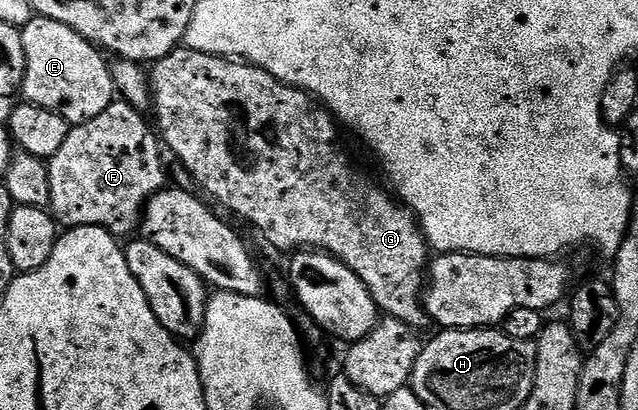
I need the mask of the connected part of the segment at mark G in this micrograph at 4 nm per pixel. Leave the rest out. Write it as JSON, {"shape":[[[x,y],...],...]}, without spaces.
{"shape":[[[179,49],[168,53],[163,59],[149,68],[150,93],[152,96],[152,115],[158,118],[156,131],[161,142],[186,166],[186,171],[199,183],[206,187],[206,191],[219,203],[219,208],[227,207],[234,215],[239,215],[246,223],[251,223],[272,246],[278,251],[297,252],[299,249],[317,249],[326,252],[327,255],[335,255],[368,289],[372,301],[378,306],[383,316],[391,319],[399,319],[404,325],[415,329],[422,329],[428,323],[428,316],[424,306],[424,276],[428,271],[428,258],[426,250],[428,244],[423,235],[418,218],[414,216],[409,207],[403,205],[389,190],[381,191],[370,179],[365,179],[356,168],[350,164],[348,156],[342,152],[338,144],[339,124],[333,115],[326,110],[325,106],[319,105],[313,95],[302,91],[299,87],[290,87],[282,83],[272,73],[254,66],[253,63],[239,61],[220,55],[209,55],[189,49]]]}

